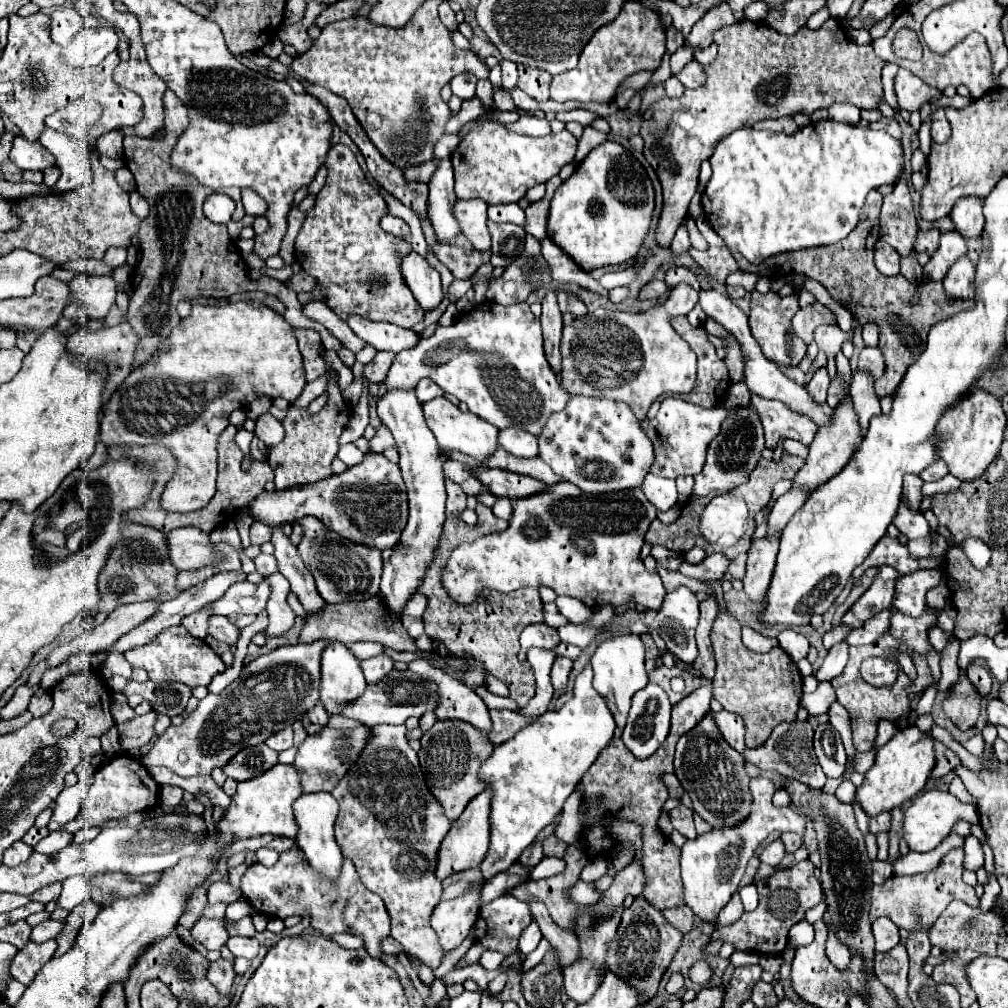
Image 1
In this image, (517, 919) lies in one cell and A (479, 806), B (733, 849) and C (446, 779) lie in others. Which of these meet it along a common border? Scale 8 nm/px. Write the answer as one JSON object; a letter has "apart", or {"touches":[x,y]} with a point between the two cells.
{"A":"apart","B":"apart","C":"apart"}

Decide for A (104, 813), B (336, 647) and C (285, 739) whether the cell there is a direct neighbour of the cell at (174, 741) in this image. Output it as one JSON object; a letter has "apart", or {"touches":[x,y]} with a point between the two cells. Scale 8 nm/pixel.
{"A":{"touches":[143,763]},"B":{"touches":[319,670]},"C":{"touches":[276,732]}}

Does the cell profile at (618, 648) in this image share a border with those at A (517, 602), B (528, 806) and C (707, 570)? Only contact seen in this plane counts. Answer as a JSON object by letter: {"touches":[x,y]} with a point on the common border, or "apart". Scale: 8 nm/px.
{"A":"apart","B":{"touches":[601,695]},"C":"apart"}

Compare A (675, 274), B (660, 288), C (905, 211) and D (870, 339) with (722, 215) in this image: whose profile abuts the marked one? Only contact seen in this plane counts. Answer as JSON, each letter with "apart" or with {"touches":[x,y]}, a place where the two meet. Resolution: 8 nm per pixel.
{"A":"apart","B":"apart","C":{"touches":[897,178]},"D":"apart"}

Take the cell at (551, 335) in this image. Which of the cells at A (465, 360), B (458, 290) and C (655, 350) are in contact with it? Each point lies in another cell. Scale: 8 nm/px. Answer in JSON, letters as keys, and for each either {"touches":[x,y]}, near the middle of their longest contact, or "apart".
{"A":{"touches":[544,350]},"B":"apart","C":{"touches":[560,351]}}

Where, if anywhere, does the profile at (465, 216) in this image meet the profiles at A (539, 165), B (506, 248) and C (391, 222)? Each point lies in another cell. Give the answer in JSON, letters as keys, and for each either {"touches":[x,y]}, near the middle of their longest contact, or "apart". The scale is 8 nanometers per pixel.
{"A":{"touches":[475,198]},"B":{"touches":[489,234]},"C":"apart"}

